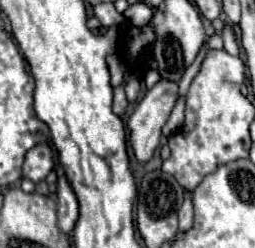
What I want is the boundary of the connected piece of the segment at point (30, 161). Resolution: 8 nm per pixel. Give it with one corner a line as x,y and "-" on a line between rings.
47,143
35,145
27,155
23,163
23,179
29,179
33,183
43,181
49,171
53,171
55,161
53,161
53,151

